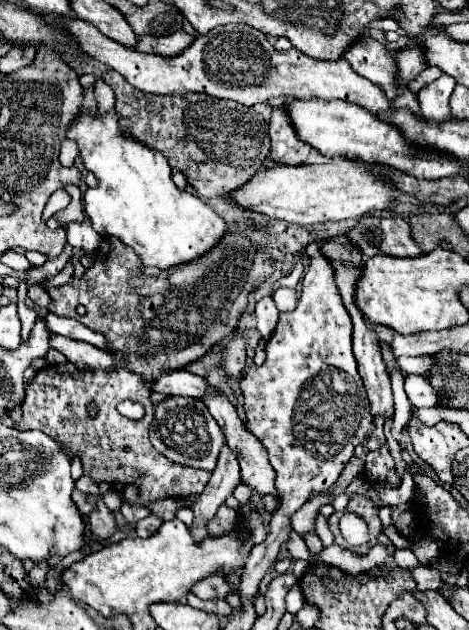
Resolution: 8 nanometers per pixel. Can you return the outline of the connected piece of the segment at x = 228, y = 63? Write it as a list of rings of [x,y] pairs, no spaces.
[[[56,19],[60,21],[68,33],[78,41],[82,51],[96,61],[108,65],[110,69],[118,71],[130,85],[138,87],[146,93],[160,93],[160,95],[174,95],[174,93],[208,93],[218,99],[232,99],[242,105],[264,103],[270,97],[292,97],[292,99],[322,99],[334,101],[342,99],[354,105],[368,109],[374,115],[386,113],[392,103],[376,83],[368,83],[368,79],[360,79],[356,71],[352,71],[350,63],[344,59],[336,61],[320,61],[304,55],[302,51],[288,49],[276,51],[268,37],[254,27],[244,23],[228,23],[224,27],[214,27],[208,35],[198,35],[184,51],[184,55],[176,55],[176,59],[164,59],[162,55],[140,53],[130,47],[122,47],[114,39],[106,37],[104,33],[96,31],[90,23],[80,19]]]

